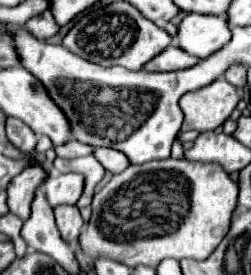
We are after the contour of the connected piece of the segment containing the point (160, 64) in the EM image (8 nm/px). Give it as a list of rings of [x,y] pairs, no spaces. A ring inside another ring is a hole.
[[[176,45],[166,47],[160,55],[156,55],[152,61],[146,63],[146,71],[180,71],[186,67],[194,67],[200,63],[200,57],[188,55],[184,49],[178,49]]]

